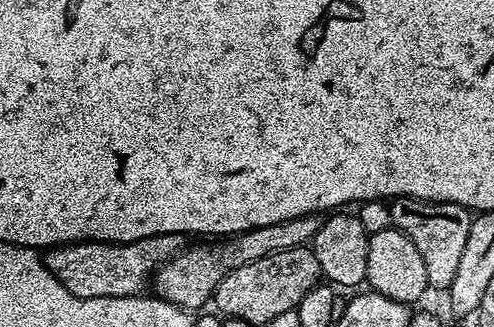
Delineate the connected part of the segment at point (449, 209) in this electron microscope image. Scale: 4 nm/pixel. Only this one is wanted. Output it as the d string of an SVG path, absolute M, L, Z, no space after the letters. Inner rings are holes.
M396 197L390 202L390 206L392 226L413 239L413 247L417 247L417 252L425 263L428 286L432 290L450 290L461 263L461 254L465 252L465 239L469 239L472 210L458 203L422 201L416 197Z

